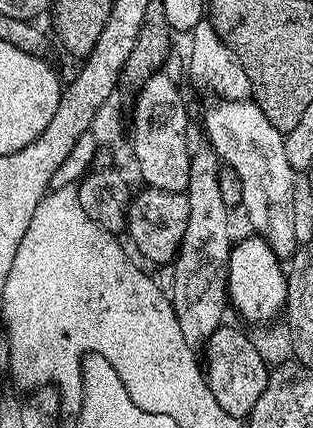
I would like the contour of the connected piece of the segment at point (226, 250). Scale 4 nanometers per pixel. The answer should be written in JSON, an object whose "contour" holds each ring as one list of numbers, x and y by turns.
{"contour":[[210,149,197,150,191,161,190,183,185,189,187,203,189,205,189,218,184,237,177,250,177,255,172,263,172,289,170,288,170,300,175,309,175,317,178,319,178,327,181,328,182,337,188,346,197,348,203,346,210,335,223,324,224,311,228,309,228,265,229,255,232,253,234,237,230,235,230,207,224,204,219,190,217,177,220,174,220,160]]}

